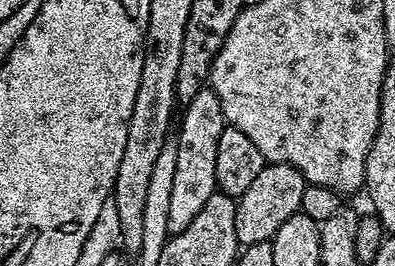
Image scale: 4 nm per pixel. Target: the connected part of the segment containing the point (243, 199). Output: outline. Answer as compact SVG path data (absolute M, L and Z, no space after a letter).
M270 163L251 181L247 193L236 200L235 237L242 248L256 243L267 243L272 240L274 233L287 221L287 217L298 214L301 210L303 193L307 184L290 163Z

